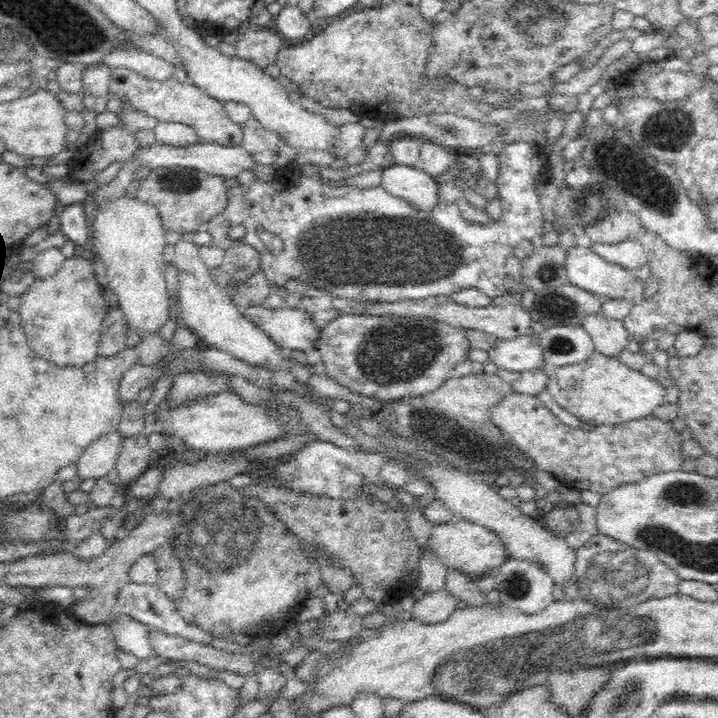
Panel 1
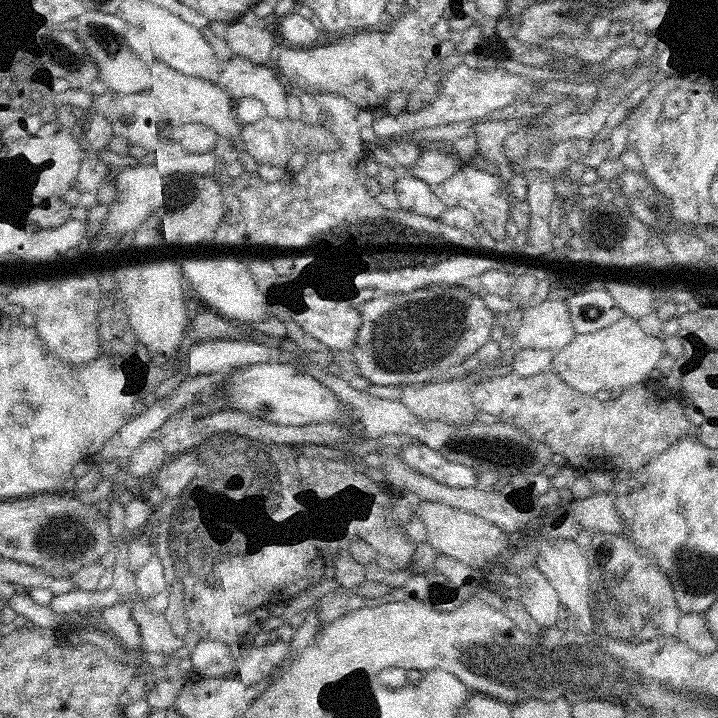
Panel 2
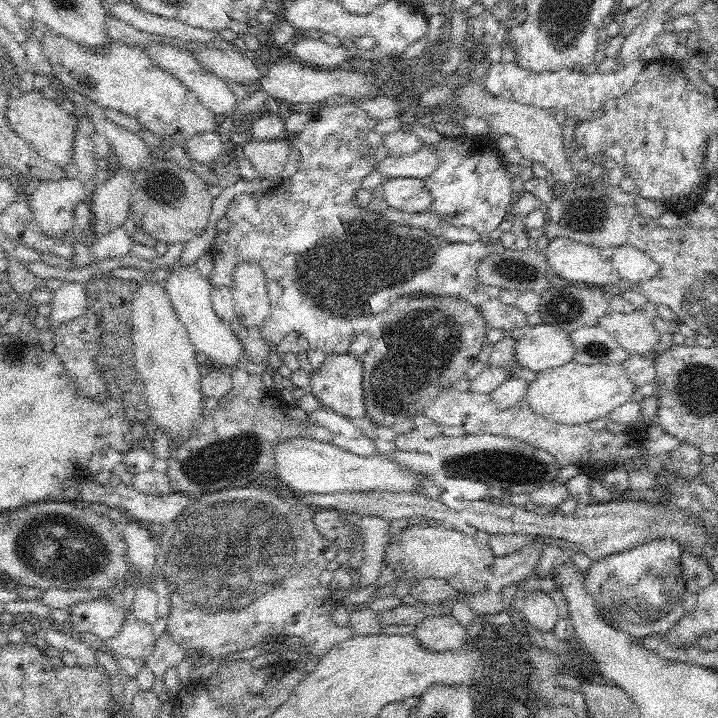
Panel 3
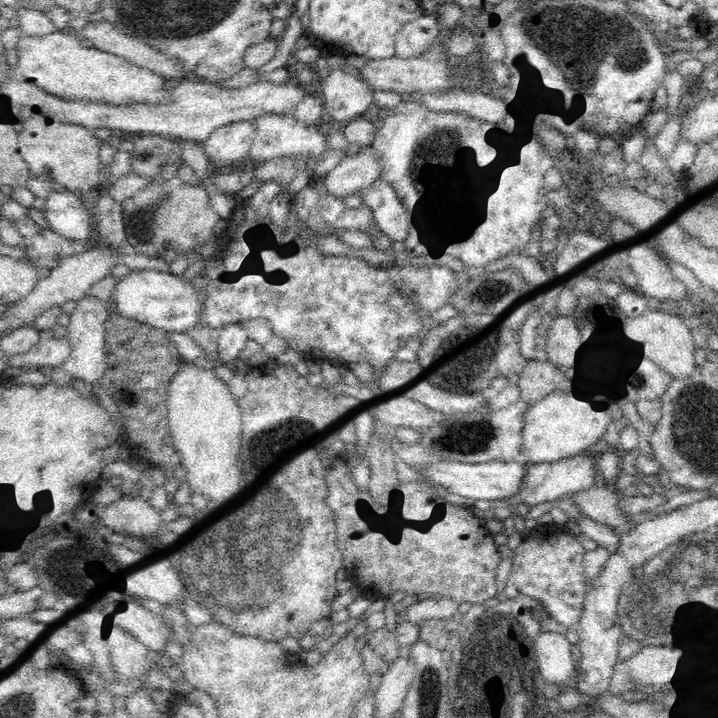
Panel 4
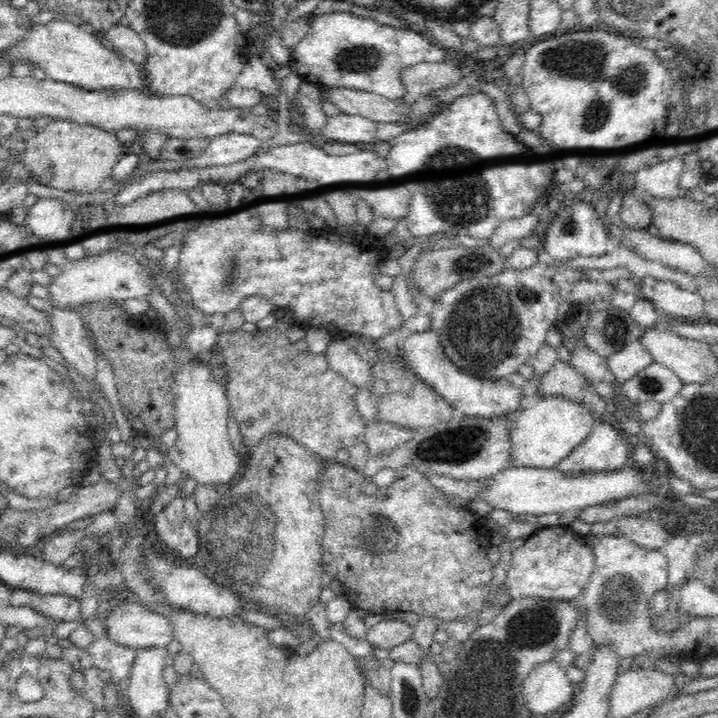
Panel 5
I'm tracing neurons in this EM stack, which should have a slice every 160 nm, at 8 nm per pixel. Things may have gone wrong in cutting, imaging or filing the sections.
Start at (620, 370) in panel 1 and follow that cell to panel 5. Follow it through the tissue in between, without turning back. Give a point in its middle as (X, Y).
(544, 436)

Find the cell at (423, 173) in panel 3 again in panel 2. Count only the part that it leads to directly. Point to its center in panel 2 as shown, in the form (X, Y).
(438, 166)

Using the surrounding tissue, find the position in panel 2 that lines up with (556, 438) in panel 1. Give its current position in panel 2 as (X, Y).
(564, 411)

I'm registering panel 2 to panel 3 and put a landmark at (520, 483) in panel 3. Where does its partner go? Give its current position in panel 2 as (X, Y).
(532, 474)

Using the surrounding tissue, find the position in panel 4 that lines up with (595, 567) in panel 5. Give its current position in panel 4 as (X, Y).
(594, 563)

